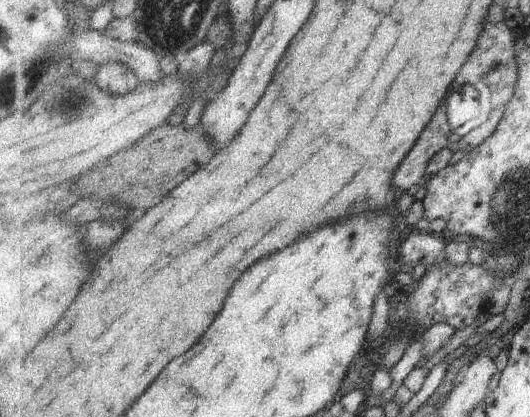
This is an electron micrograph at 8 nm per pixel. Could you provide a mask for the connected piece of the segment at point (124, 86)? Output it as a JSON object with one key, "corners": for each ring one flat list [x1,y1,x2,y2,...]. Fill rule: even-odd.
{"corners":[[108,63,99,67,94,83,103,93,114,96,134,92,142,84,130,67,120,63]]}

